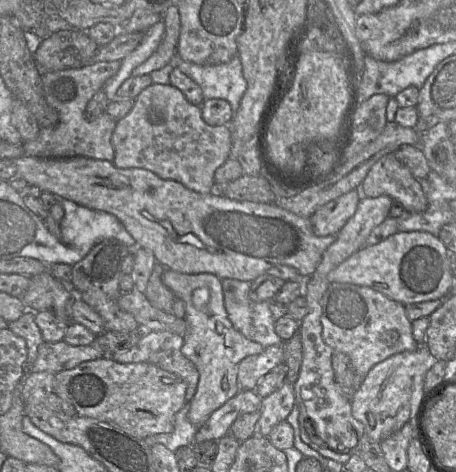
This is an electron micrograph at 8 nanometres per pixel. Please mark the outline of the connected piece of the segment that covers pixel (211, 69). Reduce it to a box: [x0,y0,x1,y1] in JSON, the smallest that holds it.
[169,53,247,116]

